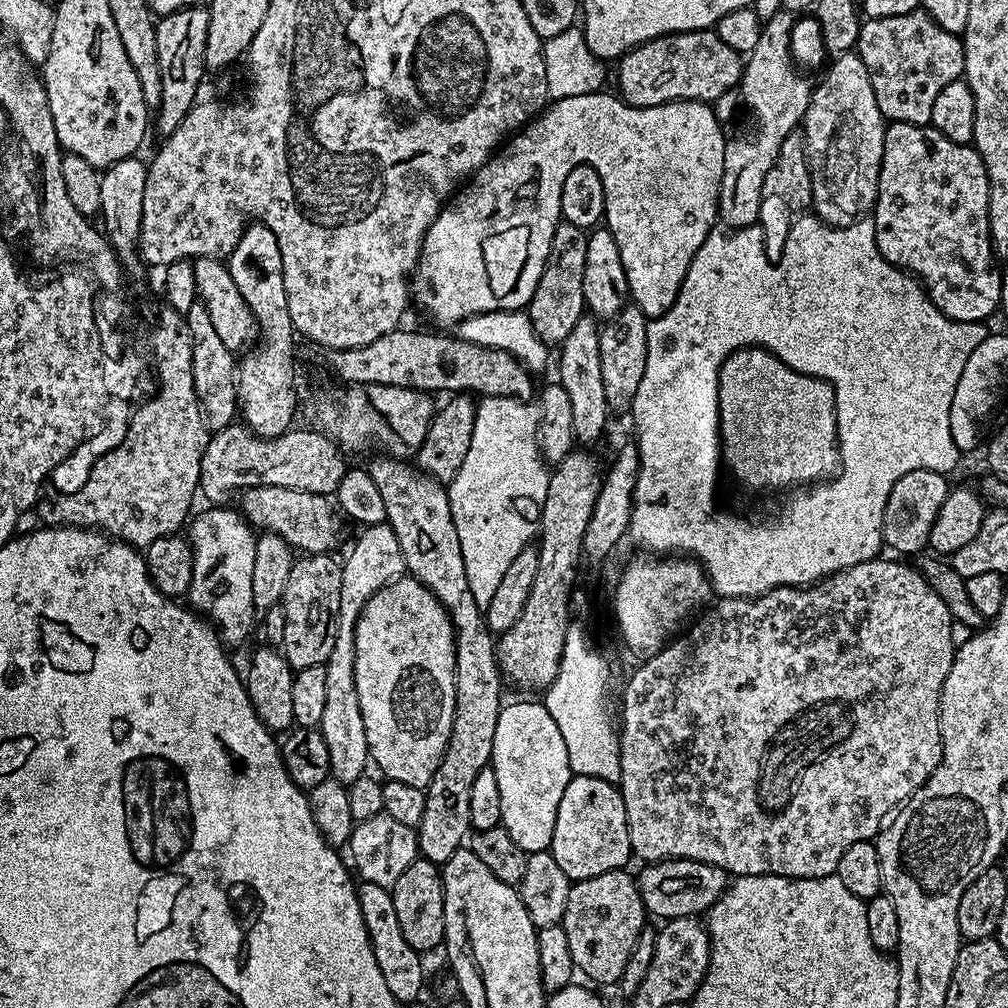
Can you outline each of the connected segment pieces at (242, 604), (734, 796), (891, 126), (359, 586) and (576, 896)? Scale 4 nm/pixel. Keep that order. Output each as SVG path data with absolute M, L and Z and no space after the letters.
M208 506L205 512L197 511L191 517L186 536L194 554L194 576L190 578L186 600L201 617L211 621L221 640L232 649L246 643L252 627L258 624L254 594L250 591L257 533L239 511L230 509Z
M892 558L896 560L884 559L867 560L858 566L850 566L846 570L835 572L832 576L825 576L823 580L815 584L801 586L799 588L775 588L766 594L751 598L717 599L691 625L693 628L688 633L685 631L683 634L677 635L675 639L665 644L662 651L658 654L649 656L643 662L637 663L640 665L633 670L632 677L629 678L628 685L624 688L624 705L621 706L620 712L618 708L618 735L620 738L620 761L622 762L622 774L620 775L618 787L620 796L626 806L626 822L628 823L628 833L630 834L630 846L632 847L633 857L639 858L641 856L641 861L644 862L655 862L657 860L697 860L698 862L706 862L707 864L718 866L733 877L791 876L793 880L801 880L802 878L831 876L835 873L838 861L842 858L843 852L849 846L854 846L854 842L872 840L885 827L890 813L893 810L899 809L904 801L910 799L926 783L930 778L930 774L934 774L938 762L942 762L940 695L942 694L942 686L946 682L946 674L950 674L950 666L956 658L957 645L955 643L952 644L954 621L950 610L946 610L942 598L938 598L938 594L934 594L934 590L928 585L926 578L922 578L922 574L917 568L911 563L903 564L900 561L903 559L900 558Z
M891 121L884 129L884 153L882 154L882 166L880 167L880 177L878 178L878 194L876 195L876 206L874 209L874 219L876 221L876 241L878 250L886 262L890 262L896 268L902 268L905 272L919 278L926 294L938 306L942 314L946 314L948 319L958 322L984 322L989 318L992 311L1000 308L1000 282L1002 273L992 265L994 253L992 251L992 239L988 236L988 203L990 202L990 186L988 185L988 175L986 166L982 158L976 153L972 144L959 144L950 142L946 134L942 134L937 128L922 124L911 124L910 122Z
M386 522L383 524L369 524L364 532L352 544L348 557L343 557L340 569L342 570L342 590L338 594L338 618L334 630L334 646L330 649L330 658L324 665L326 670L326 707L322 714L322 722L318 726L322 738L326 738L326 750L330 750L330 776L342 785L354 783L358 777L365 775L369 767L370 757L368 743L366 742L366 726L362 726L362 706L358 706L358 690L354 686L354 634L356 623L370 598L378 594L386 586L390 586L396 580L406 575L404 559L402 558L402 546L398 546L398 538L394 530Z
M628 870L575 881L570 898L566 898L566 914L562 921L566 939L570 941L570 958L574 958L575 971L589 976L593 985L619 985L622 970L626 970L626 962L630 962L630 954L638 942L640 931L646 927L644 919L646 913L636 876Z

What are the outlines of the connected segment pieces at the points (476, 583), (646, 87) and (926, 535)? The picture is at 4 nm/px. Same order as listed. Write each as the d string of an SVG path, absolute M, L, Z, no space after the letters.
M509 396L483 397L476 406L474 438L470 438L470 450L466 450L466 462L462 462L462 470L458 470L458 474L454 477L451 484L447 485L450 510L454 518L454 526L458 530L458 542L462 542L462 562L466 562L466 578L470 582L470 591L474 593L474 602L478 602L478 606L482 609L490 606L490 598L494 598L494 590L502 583L506 570L510 570L510 562L514 562L514 558L518 558L518 554L522 554L522 550L529 547L538 536L538 525L540 523L540 515L542 514L542 506L546 502L546 486L548 485L550 475L549 465L544 457L541 456L540 447L536 441L539 421L540 413L531 403L515 400Z
M715 30L703 32L672 32L668 36L659 36L639 44L619 57L620 89L619 95L624 103L633 104L635 108L649 108L659 104L669 104L671 100L702 100L715 102L719 96L732 92L739 85L740 73L744 70L741 53L730 50Z
M910 470L910 474L902 474L902 478L894 482L894 490L890 490L890 498L886 498L886 514L882 518L884 542L889 549L892 547L896 551L893 553L920 554L928 548L934 518L938 518L938 510L942 510L942 502L946 502L950 491L948 480L943 472Z

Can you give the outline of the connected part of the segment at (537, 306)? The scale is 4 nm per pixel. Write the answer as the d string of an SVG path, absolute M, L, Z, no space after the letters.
M557 223L551 229L548 240L548 257L545 268L540 270L537 289L534 290L532 301L527 306L527 314L534 326L534 334L542 343L549 346L558 346L574 330L578 318L586 315L586 305L582 294L582 274L586 270L586 246L588 232L583 228Z

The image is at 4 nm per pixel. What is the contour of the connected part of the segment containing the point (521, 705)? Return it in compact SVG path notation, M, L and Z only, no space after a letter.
M520 700L517 704L505 703L501 707L498 726L494 726L490 766L494 770L494 778L498 778L498 795L502 798L500 823L503 828L524 852L549 851L558 802L562 802L562 794L574 773L570 770L566 742L543 703Z

